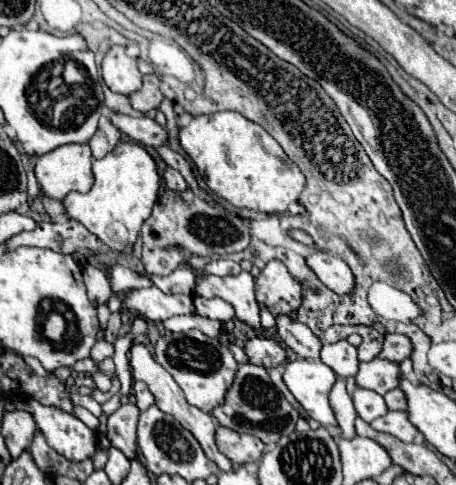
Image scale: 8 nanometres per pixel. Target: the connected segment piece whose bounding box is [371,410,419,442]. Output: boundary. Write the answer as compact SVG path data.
M405 410L387 412L385 416L373 420L371 426L375 430L393 434L393 436L397 436L403 442L415 442L415 440L419 440L419 432L417 432L417 428L413 428L413 424L409 424L409 414Z

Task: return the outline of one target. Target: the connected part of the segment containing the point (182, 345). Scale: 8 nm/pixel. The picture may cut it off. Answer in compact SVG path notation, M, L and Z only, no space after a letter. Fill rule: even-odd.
M189 330L181 334L165 334L155 344L155 360L175 378L175 382L185 392L189 404L201 408L203 412L213 412L221 400L225 400L225 392L233 386L233 376L237 374L239 364L235 362L229 348L219 344L217 338L209 338L199 330Z

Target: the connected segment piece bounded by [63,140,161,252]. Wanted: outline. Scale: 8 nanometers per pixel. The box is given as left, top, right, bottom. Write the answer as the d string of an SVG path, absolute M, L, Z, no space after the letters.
M125 140L117 144L117 148L105 158L93 162L93 174L95 184L87 194L67 194L63 200L65 214L81 222L111 250L121 252L127 244L133 244L137 240L141 224L149 218L151 208L159 196L161 176L157 172L157 164L141 144Z

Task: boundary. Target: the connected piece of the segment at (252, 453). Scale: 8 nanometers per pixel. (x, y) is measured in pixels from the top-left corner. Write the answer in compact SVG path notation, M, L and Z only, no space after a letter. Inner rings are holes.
M217 428L217 448L221 454L225 454L233 464L245 464L245 462L259 462L261 452L265 444L251 436L251 434L239 434L229 428Z

